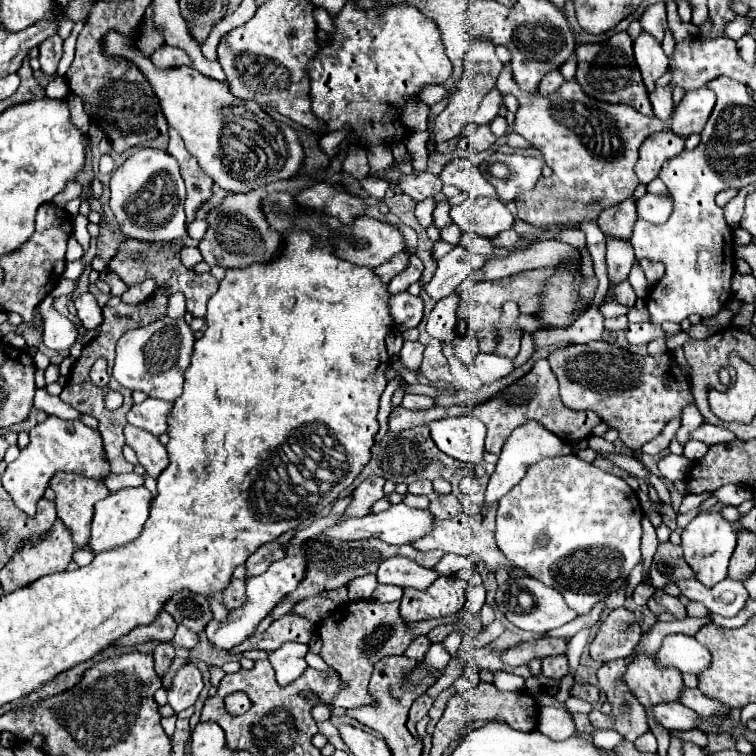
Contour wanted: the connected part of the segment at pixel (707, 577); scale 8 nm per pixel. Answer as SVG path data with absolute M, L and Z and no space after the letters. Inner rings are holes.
M718 508L712 512L703 512L698 514L681 533L681 547L684 558L690 564L690 568L696 572L696 578L704 586L714 586L722 582L728 576L728 560L736 548L736 530L732 524L722 516Z

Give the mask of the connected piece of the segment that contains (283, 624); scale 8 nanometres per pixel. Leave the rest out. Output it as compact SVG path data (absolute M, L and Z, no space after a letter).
M286 614L280 620L274 620L264 634L250 636L248 640L244 640L236 648L232 648L230 654L242 654L246 650L274 652L276 648L280 648L284 642L290 642L290 640L308 642L314 632L316 632L316 626L310 620L306 620L298 614Z

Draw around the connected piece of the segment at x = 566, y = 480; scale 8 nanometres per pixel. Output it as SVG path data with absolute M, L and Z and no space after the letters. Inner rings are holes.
M574 454L544 458L532 464L516 488L500 500L496 512L496 544L516 568L556 588L578 614L588 614L596 602L620 590L630 570L640 562L640 518L642 508L636 492L618 476Z

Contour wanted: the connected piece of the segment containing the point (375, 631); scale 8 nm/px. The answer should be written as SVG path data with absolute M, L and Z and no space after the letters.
M362 600L362 602L348 602L344 606L338 606L334 614L330 614L326 620L318 624L318 636L322 638L324 646L320 656L340 672L340 680L344 688L340 688L334 706L340 708L354 708L362 704L372 704L368 696L368 682L374 670L374 664L382 656L392 654L404 654L404 650L414 642L416 636L426 636L432 628L444 626L444 624L458 624L460 634L472 634L468 628L464 628L464 622L468 618L466 608L458 610L452 616L442 616L436 620L420 620L420 622L406 622L400 616L400 602L376 602L376 600Z

